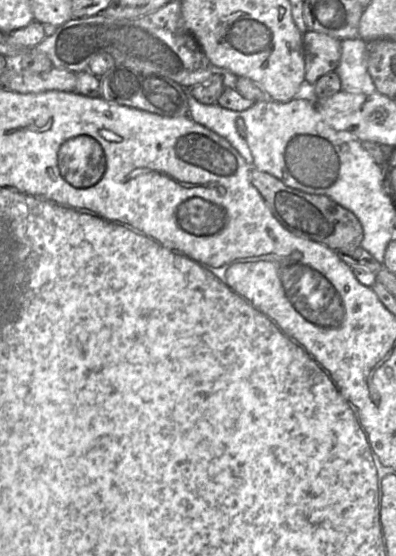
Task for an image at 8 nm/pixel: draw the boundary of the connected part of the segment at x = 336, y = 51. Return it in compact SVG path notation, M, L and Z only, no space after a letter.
M307 30L303 33L305 80L314 85L323 75L335 71L341 57L341 40Z

